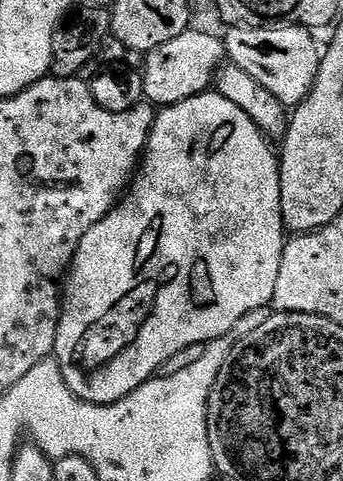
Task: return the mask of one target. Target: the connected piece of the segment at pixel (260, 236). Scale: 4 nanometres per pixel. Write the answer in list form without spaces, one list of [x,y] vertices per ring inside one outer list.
[[[216,92],[197,94],[184,99],[180,104],[164,106],[157,111],[146,149],[142,152],[140,165],[128,187],[128,193],[114,209],[107,212],[104,220],[92,224],[92,228],[84,232],[84,240],[80,240],[64,279],[64,289],[60,294],[62,315],[58,318],[53,357],[58,359],[64,384],[72,388],[77,398],[97,406],[124,400],[124,396],[136,392],[136,388],[149,382],[166,360],[184,348],[192,344],[208,343],[233,332],[236,323],[243,316],[248,316],[248,312],[256,312],[256,308],[273,303],[288,231],[280,212],[280,158],[275,147],[273,150],[270,146],[273,145],[262,135],[262,130],[256,128],[256,124],[252,124],[252,120],[248,120],[248,116],[244,116],[244,112],[240,112],[232,100]]]

